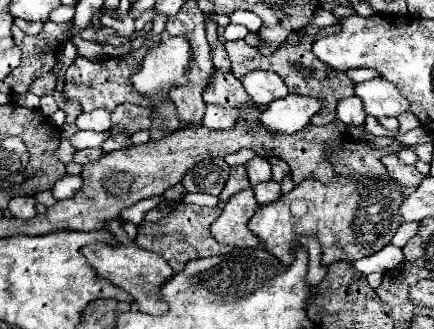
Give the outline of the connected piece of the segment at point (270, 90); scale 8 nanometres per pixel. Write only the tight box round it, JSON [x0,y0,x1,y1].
[240,70,288,104]

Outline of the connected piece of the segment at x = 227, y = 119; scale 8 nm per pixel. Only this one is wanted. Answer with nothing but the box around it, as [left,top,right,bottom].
[202,104,236,130]

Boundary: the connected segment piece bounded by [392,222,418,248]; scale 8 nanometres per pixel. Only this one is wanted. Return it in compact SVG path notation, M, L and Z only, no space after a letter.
M410 222L410 224L402 224L400 228L398 228L398 232L394 234L394 238L392 238L392 244L394 246L398 246L398 248L402 248L414 234L418 232L418 222Z

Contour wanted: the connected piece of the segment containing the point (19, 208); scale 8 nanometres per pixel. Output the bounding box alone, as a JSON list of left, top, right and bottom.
[8,196,36,220]

